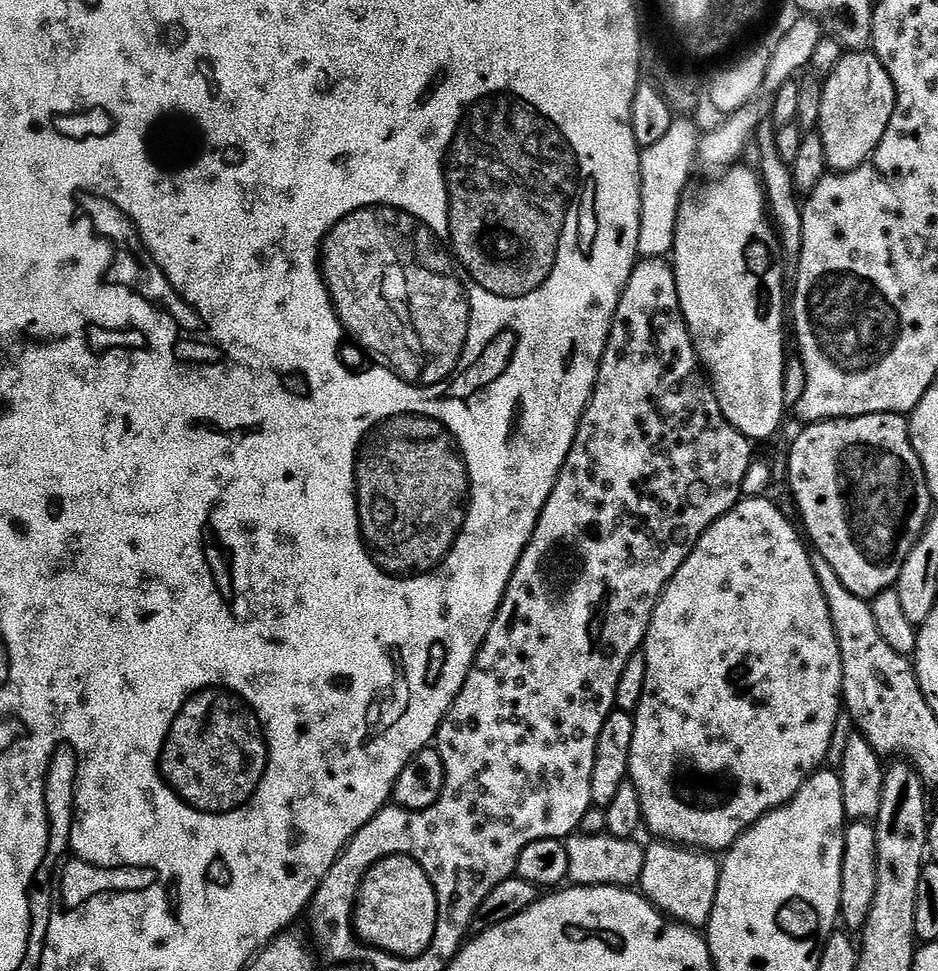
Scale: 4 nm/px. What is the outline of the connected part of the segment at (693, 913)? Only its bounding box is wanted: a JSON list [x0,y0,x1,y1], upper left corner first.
[639,842,721,926]

